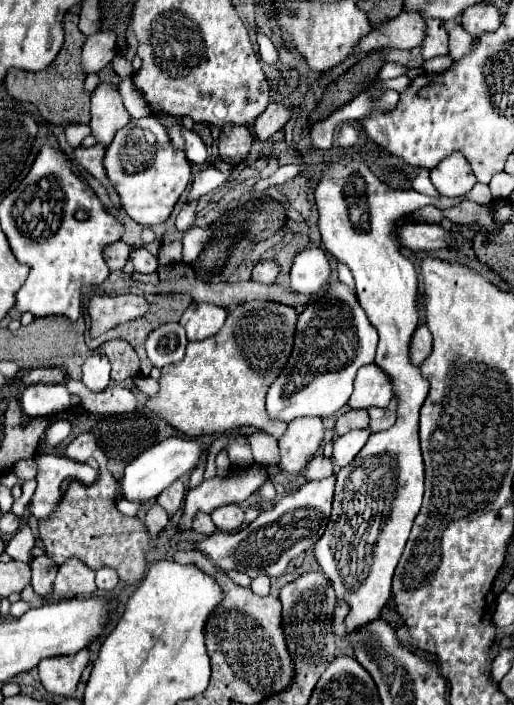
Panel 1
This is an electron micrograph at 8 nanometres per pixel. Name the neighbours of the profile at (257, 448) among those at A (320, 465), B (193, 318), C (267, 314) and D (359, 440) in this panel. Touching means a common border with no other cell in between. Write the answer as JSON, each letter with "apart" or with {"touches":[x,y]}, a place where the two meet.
{"A":"apart","B":"apart","C":{"touches":[265,432]},"D":"apart"}

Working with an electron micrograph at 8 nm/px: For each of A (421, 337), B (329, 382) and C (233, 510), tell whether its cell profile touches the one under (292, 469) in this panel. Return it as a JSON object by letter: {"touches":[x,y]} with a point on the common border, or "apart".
{"A":"apart","B":{"touches":[306,415]},"C":"apart"}

